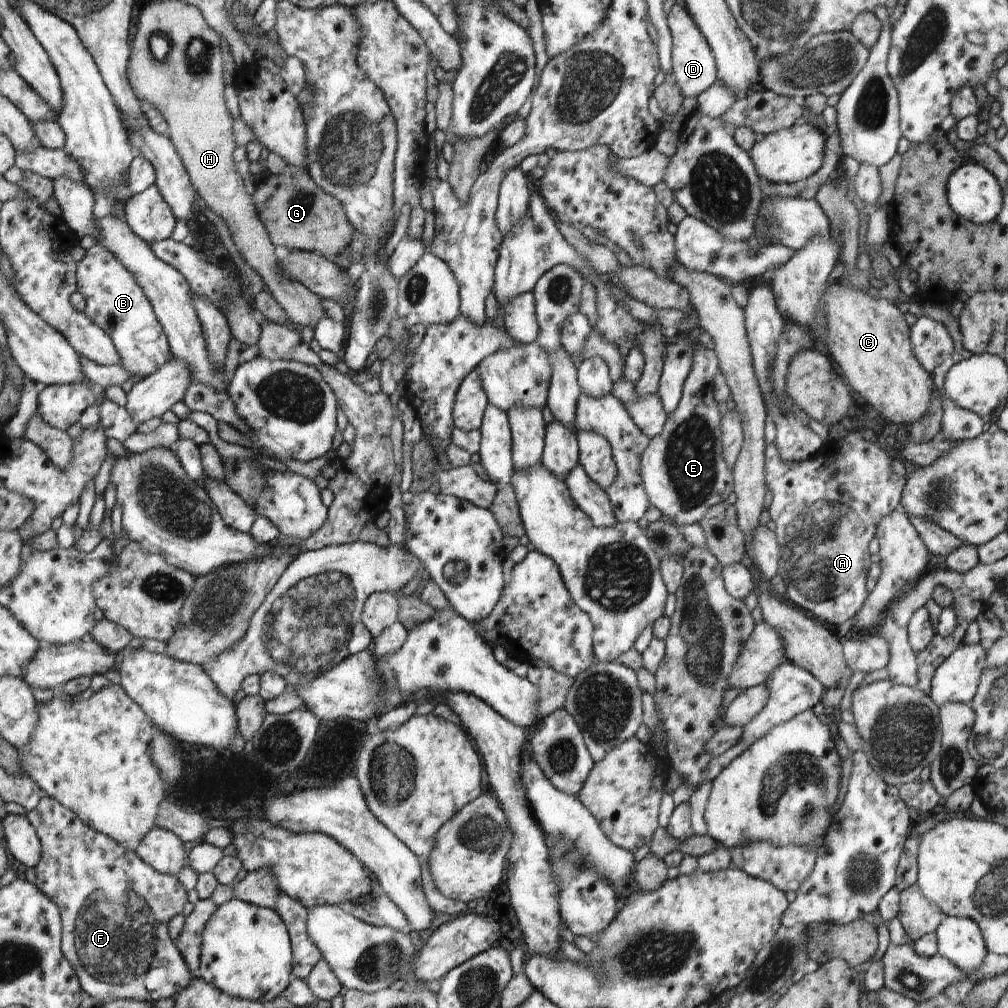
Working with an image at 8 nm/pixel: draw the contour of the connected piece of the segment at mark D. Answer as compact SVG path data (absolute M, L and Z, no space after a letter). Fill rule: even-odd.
M681 1L675 2L667 13L667 23L673 38L671 50L672 80L680 86L684 97L697 97L717 82L717 62L714 62L715 56L712 56L711 45L707 43L699 25L694 24L694 21L688 8Z

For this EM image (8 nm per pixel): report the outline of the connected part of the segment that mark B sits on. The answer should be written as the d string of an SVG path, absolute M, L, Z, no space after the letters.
M96 243L86 250L79 262L78 277L80 294L87 302L83 312L111 336L122 357L122 368L133 377L143 379L174 357L163 326L158 322L143 288L104 245Z

